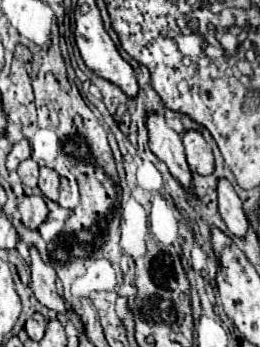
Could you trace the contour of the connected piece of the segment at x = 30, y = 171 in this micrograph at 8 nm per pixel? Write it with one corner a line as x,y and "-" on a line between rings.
28,158
19,164
17,173
22,177
25,184
34,187
38,181
39,165
33,159

